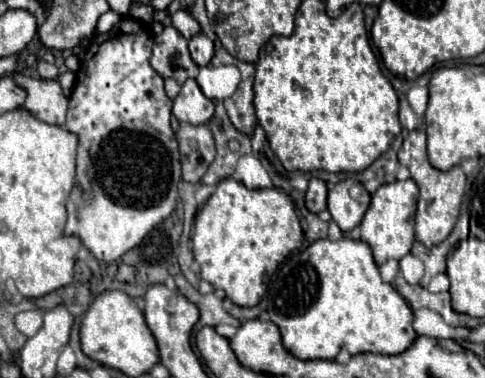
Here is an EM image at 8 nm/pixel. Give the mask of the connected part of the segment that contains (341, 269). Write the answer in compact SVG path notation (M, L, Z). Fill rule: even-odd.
M320 239L308 245L304 251L292 253L274 273L268 285L270 321L278 325L284 347L298 359L334 359L342 349L350 355L356 353L382 353L398 355L416 339L412 329L412 309L400 297L396 289L380 279L372 249L366 241Z

